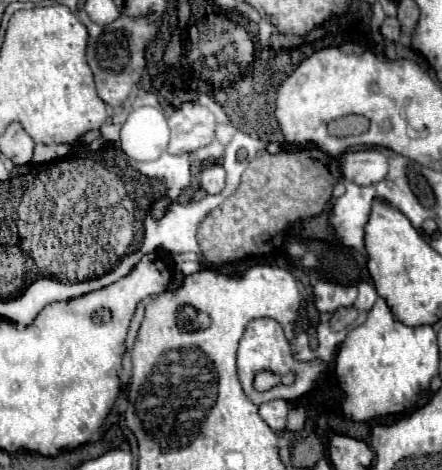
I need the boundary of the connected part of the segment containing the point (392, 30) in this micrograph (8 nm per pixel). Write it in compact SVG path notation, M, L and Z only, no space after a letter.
M387 17L385 23L381 25L381 33L383 33L385 39L389 39L389 41L397 41L397 39L401 37L401 27L399 27L397 19L395 19L395 17Z

